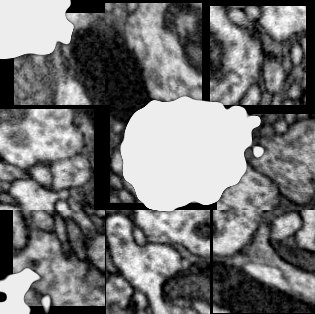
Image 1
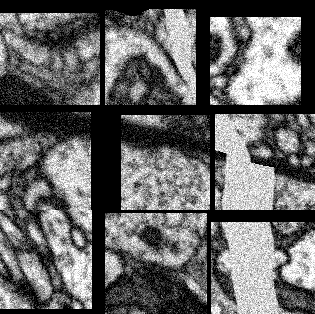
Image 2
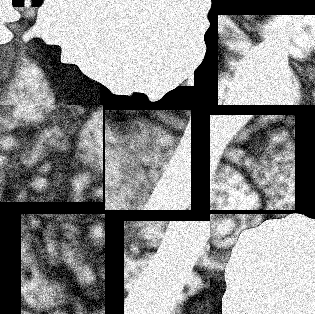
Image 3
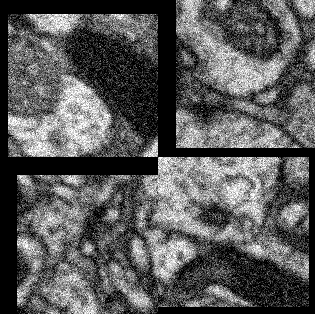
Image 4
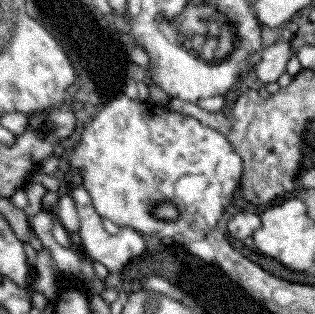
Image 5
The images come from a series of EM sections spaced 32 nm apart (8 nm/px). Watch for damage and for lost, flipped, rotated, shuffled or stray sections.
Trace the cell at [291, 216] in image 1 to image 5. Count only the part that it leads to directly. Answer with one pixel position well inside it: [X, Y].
[242, 226]

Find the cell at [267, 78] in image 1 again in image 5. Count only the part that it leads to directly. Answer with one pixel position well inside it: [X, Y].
[274, 63]

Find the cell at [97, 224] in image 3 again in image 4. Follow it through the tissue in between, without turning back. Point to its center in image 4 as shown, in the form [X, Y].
[137, 251]

